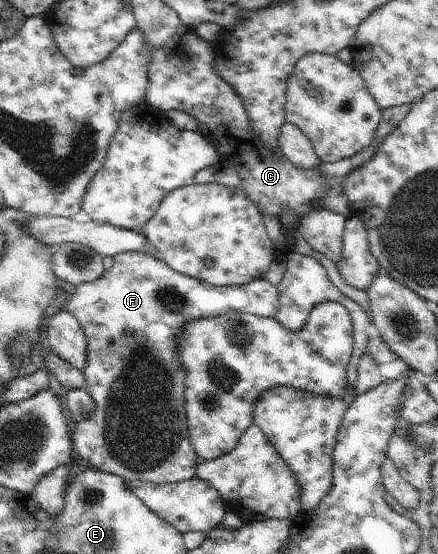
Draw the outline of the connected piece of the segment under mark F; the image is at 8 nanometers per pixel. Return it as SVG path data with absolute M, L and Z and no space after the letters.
M125 251L114 256L113 267L92 283L80 284L66 306L81 325L87 339L84 375L96 404L90 417L76 423L72 433L74 452L104 473L122 476L126 481L162 485L195 477L198 456L190 441L186 417L185 375L174 340L184 326L194 320L218 317L237 311L273 317L280 300L278 288L266 278L240 287L214 287L207 281L174 271L165 261L149 253Z

